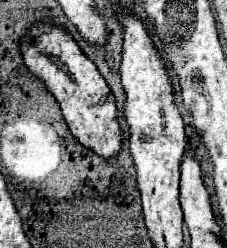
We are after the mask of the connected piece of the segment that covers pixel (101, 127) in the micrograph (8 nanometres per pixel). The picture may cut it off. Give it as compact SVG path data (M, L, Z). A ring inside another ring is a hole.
M38 23L30 29L30 37L22 41L20 49L28 69L36 73L56 97L70 133L96 155L104 159L116 159L122 149L122 129L118 123L118 107L114 95L96 65L82 55L72 35L62 27Z

